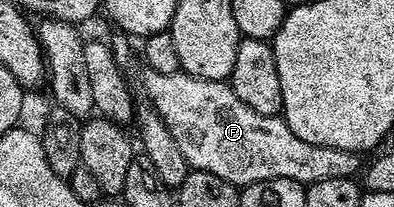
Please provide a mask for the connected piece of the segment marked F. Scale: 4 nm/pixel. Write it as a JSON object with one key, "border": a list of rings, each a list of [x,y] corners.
{"border":[[[147,68],[144,73],[145,100],[164,119],[168,131],[172,131],[191,170],[220,175],[220,179],[235,187],[272,179],[292,179],[309,187],[324,179],[353,178],[363,168],[359,154],[340,151],[340,147],[304,143],[281,116],[269,117],[252,111],[252,107],[236,99],[236,91],[226,81],[200,79],[181,71],[160,75],[160,71]]]}

